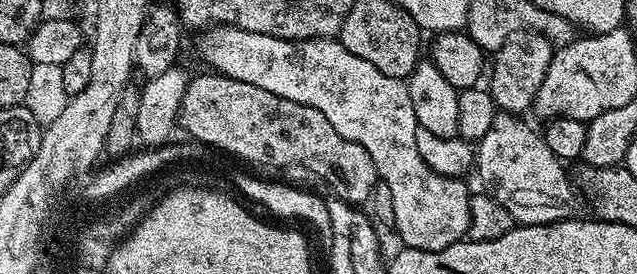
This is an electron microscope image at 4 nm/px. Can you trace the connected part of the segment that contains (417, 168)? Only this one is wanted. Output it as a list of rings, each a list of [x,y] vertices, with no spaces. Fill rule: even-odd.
[[[223,25],[209,26],[201,35],[204,36],[200,39],[200,55],[212,66],[209,68],[213,72],[246,81],[246,85],[258,85],[258,89],[266,89],[266,93],[278,93],[278,97],[286,97],[286,101],[298,101],[318,109],[318,113],[322,113],[322,117],[326,117],[326,121],[330,121],[330,125],[334,125],[342,137],[362,145],[362,149],[370,153],[379,182],[390,189],[390,197],[394,201],[394,230],[400,234],[404,247],[441,251],[467,236],[472,195],[467,185],[460,183],[464,181],[438,174],[426,165],[418,153],[414,105],[410,105],[410,93],[405,80],[378,73],[370,61],[354,57],[354,53],[350,53],[350,49],[346,49],[335,38],[283,39]]]

